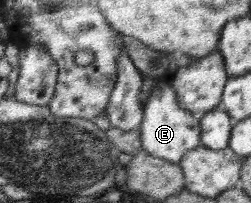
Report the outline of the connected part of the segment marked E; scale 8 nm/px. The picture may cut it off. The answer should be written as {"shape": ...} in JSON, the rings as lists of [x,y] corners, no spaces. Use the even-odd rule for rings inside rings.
{"shape":[[[163,83],[148,100],[143,111],[144,118],[140,126],[141,148],[149,151],[150,154],[179,164],[186,157],[186,154],[202,146],[199,116],[180,106],[180,101],[173,87]]]}

